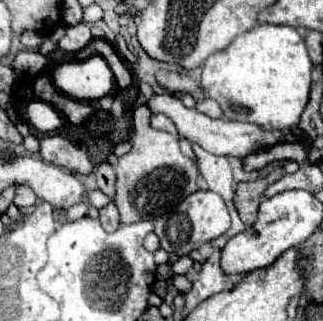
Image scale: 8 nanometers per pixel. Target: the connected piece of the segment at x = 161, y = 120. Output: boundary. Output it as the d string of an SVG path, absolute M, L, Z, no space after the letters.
M163 114L151 116L151 126L153 126L153 128L157 128L157 130L165 130L165 132L169 132L169 134L177 134L175 124L173 124L167 116L163 116Z

